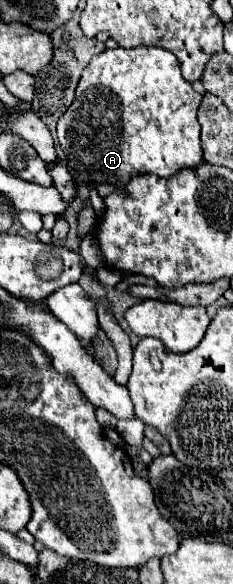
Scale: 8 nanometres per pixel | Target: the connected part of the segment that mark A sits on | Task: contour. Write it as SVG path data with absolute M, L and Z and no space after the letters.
M161 47L105 49L85 67L75 91L75 101L57 121L57 139L67 159L67 167L77 171L85 183L91 183L101 197L119 191L125 183L143 173L171 177L177 171L197 167L203 161L199 143L197 107L201 95L181 77L175 55Z

